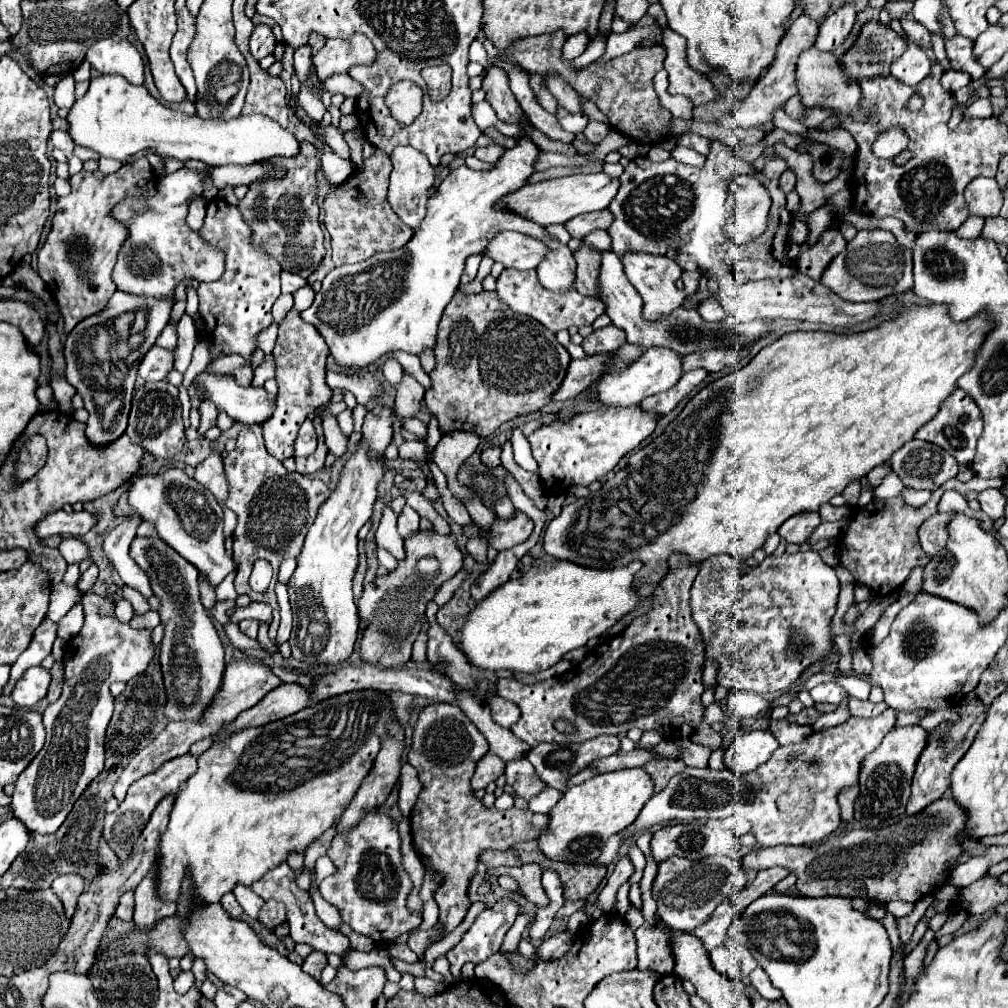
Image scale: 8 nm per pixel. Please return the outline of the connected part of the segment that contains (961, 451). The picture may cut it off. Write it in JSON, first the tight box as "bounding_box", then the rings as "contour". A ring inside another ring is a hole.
{"bounding_box":[914,390,982,464],"contour":[[[956,390],[940,404],[940,412],[928,424],[924,424],[914,434],[914,438],[938,444],[940,448],[950,452],[958,460],[958,464],[970,464],[972,458],[974,458],[976,442],[978,442],[980,434],[982,434],[982,416],[978,412],[978,406],[962,390]]]}

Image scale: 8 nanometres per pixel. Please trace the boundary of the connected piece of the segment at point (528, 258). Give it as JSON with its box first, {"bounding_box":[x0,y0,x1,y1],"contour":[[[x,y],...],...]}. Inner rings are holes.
{"bounding_box":[486,232,548,270],"contour":[[[500,232],[490,240],[486,254],[496,262],[502,262],[506,268],[532,270],[546,258],[548,246],[542,240],[526,236],[522,232]]]}

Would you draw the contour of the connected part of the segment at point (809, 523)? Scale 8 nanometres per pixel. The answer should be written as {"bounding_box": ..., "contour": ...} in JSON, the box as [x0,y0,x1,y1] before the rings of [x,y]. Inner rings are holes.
{"bounding_box":[778,512,820,544],"contour":[[[802,512],[802,514],[786,520],[786,524],[782,524],[782,528],[778,528],[778,534],[784,542],[804,544],[804,542],[808,542],[808,538],[812,536],[812,532],[816,530],[818,524],[820,524],[820,516],[816,512]]]}

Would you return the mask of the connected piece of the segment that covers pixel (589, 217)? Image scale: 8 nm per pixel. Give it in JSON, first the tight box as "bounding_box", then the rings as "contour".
{"bounding_box":[564,210,610,240],"contour":[[[598,210],[598,212],[592,212],[592,214],[580,214],[572,220],[568,220],[564,226],[566,226],[566,230],[572,238],[582,240],[584,236],[588,236],[590,232],[594,232],[598,228],[606,230],[610,226],[610,212]]]}

